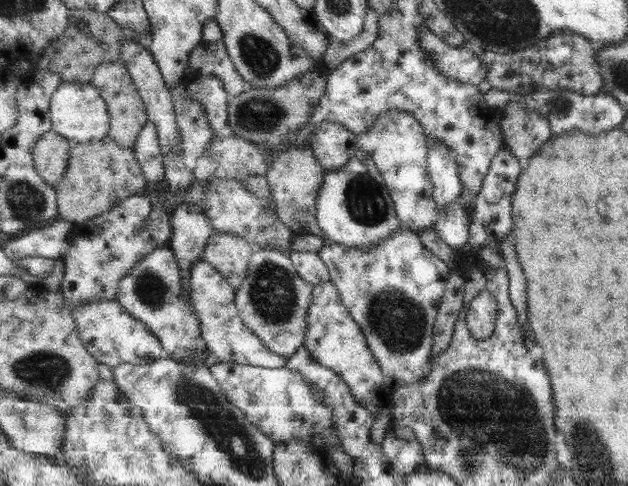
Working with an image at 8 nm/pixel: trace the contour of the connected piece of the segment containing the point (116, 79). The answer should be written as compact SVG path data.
M122 59L104 62L96 68L91 83L94 87L99 88L104 101L108 104L111 116L110 139L115 140L125 148L133 149L142 129L146 126L146 123L149 123L149 120L144 100L132 79L128 66Z

